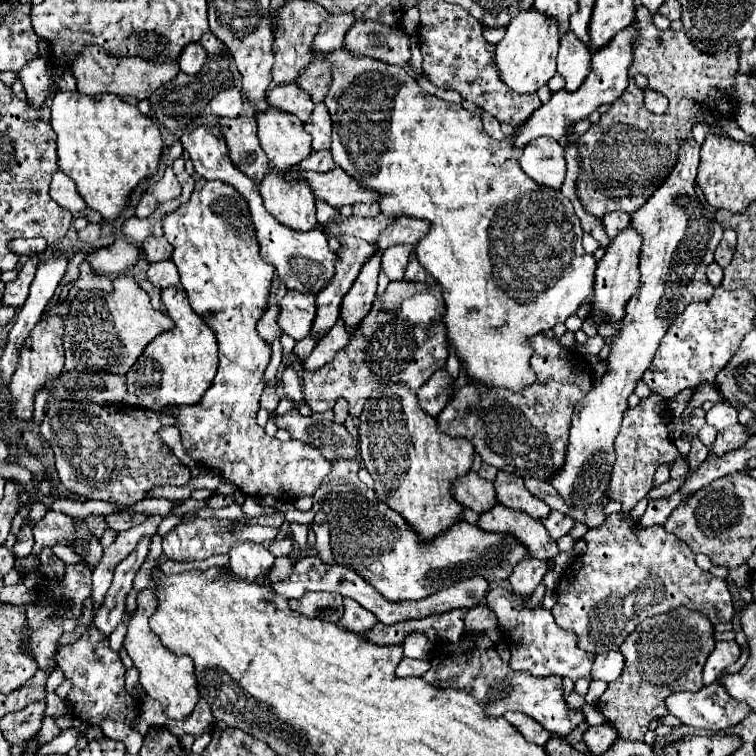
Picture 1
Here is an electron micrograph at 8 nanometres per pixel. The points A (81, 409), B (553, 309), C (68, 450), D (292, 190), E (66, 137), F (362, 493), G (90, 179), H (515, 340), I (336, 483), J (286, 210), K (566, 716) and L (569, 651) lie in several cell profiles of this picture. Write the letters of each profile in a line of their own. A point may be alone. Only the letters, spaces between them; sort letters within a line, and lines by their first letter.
A C
B H
D J
E G
F I
K
L

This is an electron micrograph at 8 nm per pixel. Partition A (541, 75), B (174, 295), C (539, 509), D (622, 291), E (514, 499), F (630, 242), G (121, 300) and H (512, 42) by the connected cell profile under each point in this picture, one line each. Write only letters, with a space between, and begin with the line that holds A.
A H
B
C E
D F
G

